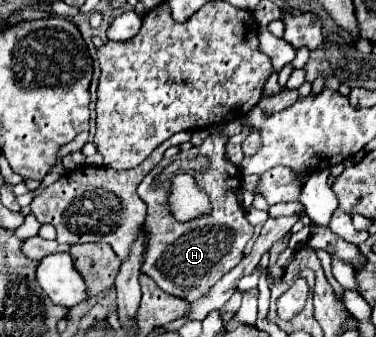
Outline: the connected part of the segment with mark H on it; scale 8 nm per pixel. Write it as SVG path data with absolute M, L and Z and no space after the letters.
M211 134L205 140L205 156L211 158L209 168L203 172L192 169L183 171L194 176L197 186L211 198L211 212L209 214L199 216L197 220L191 220L191 222L173 220L173 216L169 214L169 208L167 208L167 190L171 179L165 181L162 192L151 190L153 176L157 176L165 168L165 164L169 164L167 160L159 162L141 180L141 184L137 188L139 196L143 200L147 200L147 208L153 210L153 216L147 216L147 222L145 222L145 232L147 232L145 236L147 238L143 240L145 250L143 250L141 270L147 276L151 276L167 294L183 296L185 300L191 300L191 302L205 296L209 292L209 288L223 274L227 274L231 268L235 268L241 262L245 244L253 236L253 226L245 218L245 210L237 200L237 188L241 186L243 176L235 164L225 160L225 156L223 156L225 142L227 142L225 136Z

